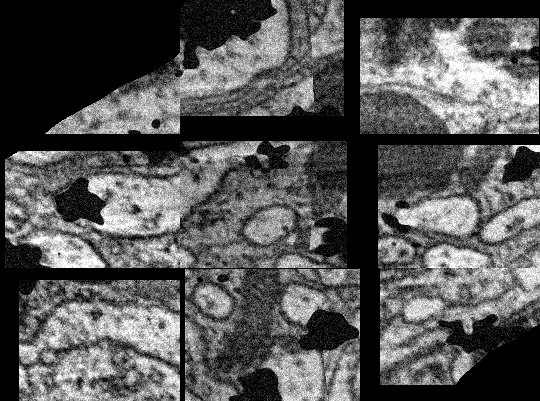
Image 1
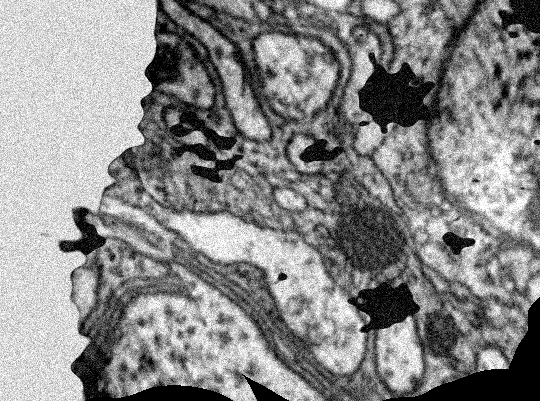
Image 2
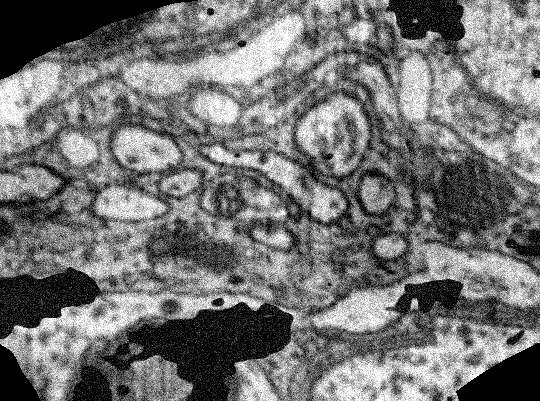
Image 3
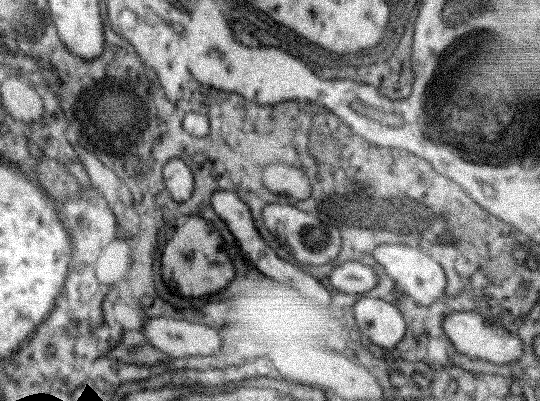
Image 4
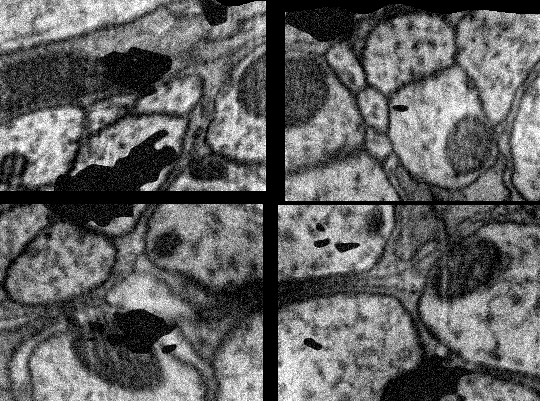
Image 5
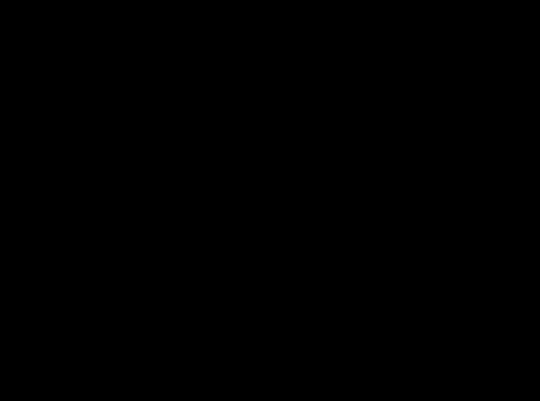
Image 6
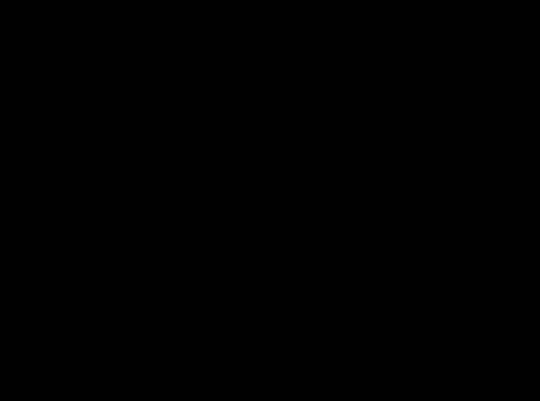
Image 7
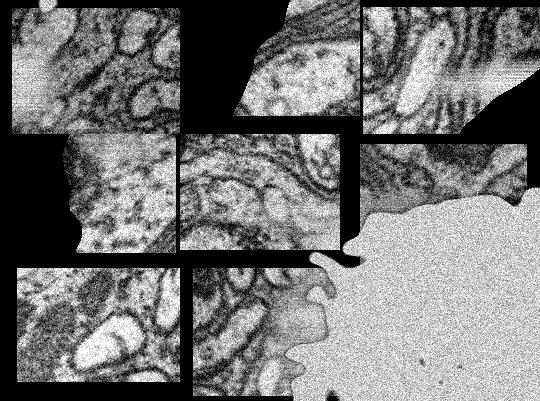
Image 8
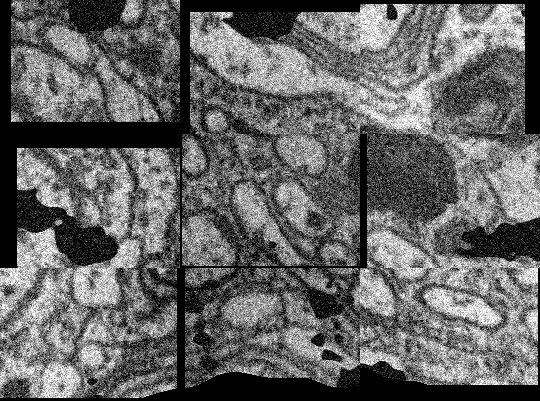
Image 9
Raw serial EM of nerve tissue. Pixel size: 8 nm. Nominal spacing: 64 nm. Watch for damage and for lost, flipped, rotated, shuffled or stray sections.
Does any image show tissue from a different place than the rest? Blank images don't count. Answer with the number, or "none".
5

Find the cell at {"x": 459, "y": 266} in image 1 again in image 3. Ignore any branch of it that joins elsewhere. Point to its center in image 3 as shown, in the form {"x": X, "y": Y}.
{"x": 145, "y": 152}

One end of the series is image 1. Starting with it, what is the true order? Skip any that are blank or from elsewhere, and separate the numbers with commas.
1, 9, 8, 4, 2, 3

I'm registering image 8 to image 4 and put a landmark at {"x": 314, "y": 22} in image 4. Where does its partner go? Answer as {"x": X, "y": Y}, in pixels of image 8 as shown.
{"x": 164, "y": 209}

